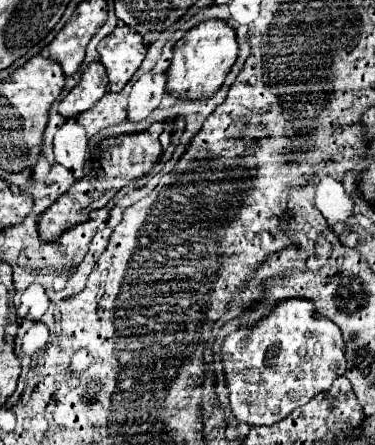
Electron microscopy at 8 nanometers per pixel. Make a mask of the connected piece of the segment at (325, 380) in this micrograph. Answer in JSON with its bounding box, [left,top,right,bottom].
[221,298,345,426]

